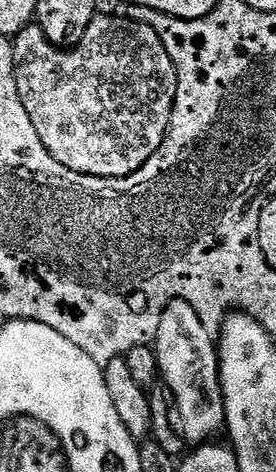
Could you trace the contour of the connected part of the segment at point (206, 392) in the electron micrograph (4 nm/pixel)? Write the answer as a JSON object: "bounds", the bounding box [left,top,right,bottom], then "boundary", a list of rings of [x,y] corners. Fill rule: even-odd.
{"bounds":[154,301,225,447],"boundary":[[[172,301],[164,308],[154,350],[159,376],[173,395],[179,433],[192,447],[211,442],[215,438],[212,436],[225,428],[218,345],[213,334],[202,327],[202,319],[198,319],[198,311],[190,303]]]}

